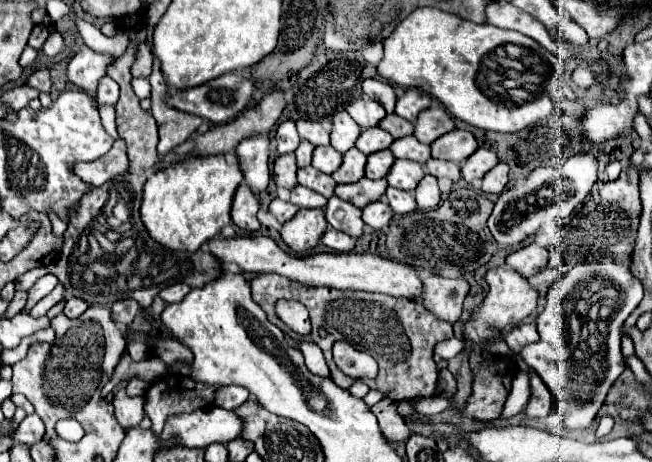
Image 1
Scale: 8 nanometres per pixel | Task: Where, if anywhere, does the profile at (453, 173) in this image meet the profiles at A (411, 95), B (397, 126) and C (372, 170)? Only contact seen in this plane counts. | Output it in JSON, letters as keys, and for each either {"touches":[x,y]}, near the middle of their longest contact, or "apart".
{"A":"apart","B":"apart","C":"apart"}

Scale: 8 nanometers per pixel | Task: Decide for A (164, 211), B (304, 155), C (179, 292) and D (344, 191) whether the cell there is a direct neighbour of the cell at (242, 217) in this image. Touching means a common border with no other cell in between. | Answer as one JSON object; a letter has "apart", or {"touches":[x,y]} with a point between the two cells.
{"A":{"touches":[231,202]},"B":"apart","C":"apart","D":"apart"}

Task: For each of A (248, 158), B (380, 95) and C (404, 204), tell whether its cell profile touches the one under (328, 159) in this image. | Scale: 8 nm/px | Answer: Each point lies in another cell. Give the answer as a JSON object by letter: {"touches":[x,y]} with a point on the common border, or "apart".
{"A":"apart","B":"apart","C":"apart"}

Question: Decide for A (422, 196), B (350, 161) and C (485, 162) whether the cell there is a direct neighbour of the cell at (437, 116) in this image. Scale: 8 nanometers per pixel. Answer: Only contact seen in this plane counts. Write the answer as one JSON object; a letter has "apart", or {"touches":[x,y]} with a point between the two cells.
{"A":"apart","B":"apart","C":"apart"}

